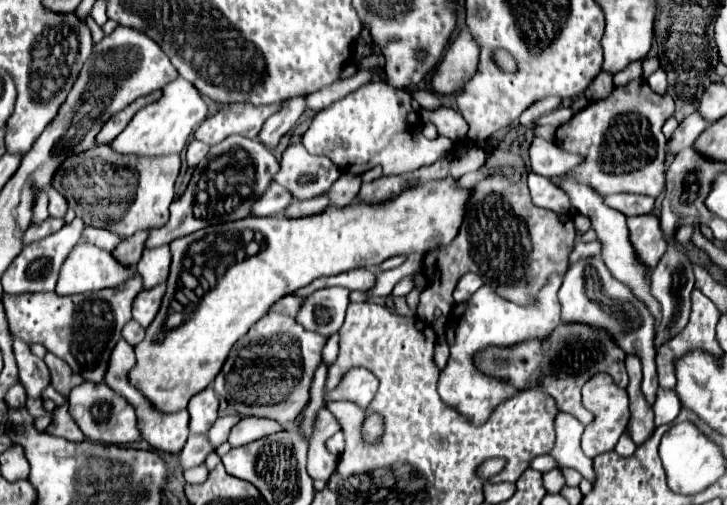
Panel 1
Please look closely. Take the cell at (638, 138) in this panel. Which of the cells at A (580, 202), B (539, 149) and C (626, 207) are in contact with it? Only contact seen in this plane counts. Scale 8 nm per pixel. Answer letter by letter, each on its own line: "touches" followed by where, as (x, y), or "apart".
A: touches (584, 184)
B: touches (569, 153)
C: touches (630, 192)

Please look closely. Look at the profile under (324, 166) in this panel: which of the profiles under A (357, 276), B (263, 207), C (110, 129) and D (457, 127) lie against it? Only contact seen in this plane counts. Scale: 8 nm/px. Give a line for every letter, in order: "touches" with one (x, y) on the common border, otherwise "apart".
A: apart
B: touches (285, 189)
C: apart
D: apart

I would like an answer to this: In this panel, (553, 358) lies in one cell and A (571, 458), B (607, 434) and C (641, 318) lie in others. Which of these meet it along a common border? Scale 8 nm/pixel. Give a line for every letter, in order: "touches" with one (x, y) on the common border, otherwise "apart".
A: touches (573, 416)
B: touches (584, 385)
C: touches (599, 329)

